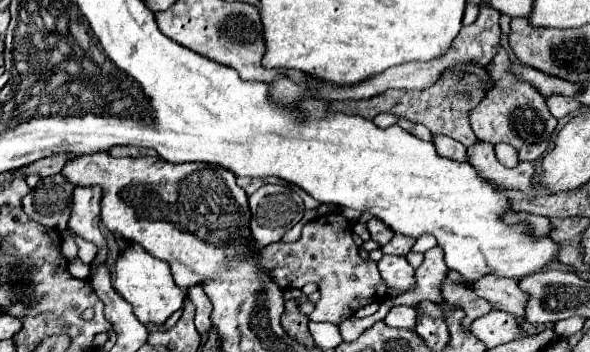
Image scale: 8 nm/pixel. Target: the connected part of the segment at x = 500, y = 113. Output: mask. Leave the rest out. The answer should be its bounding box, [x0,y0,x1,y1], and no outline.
[470,47,556,161]

